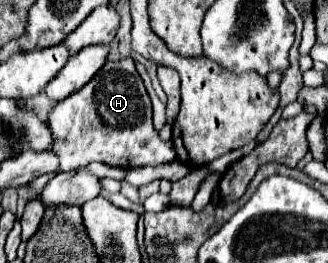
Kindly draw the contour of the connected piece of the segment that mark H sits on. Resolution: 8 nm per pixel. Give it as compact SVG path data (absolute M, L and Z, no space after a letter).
M121 58L117 62L107 60L105 66L91 78L91 82L85 84L85 88L57 102L57 106L51 110L47 118L47 124L55 136L53 152L59 156L60 171L75 171L95 160L109 164L109 166L135 168L135 166L147 166L147 164L165 164L177 158L173 144L163 142L159 134L153 130L151 100L149 100L149 94L143 86L139 72L135 70L133 58Z

